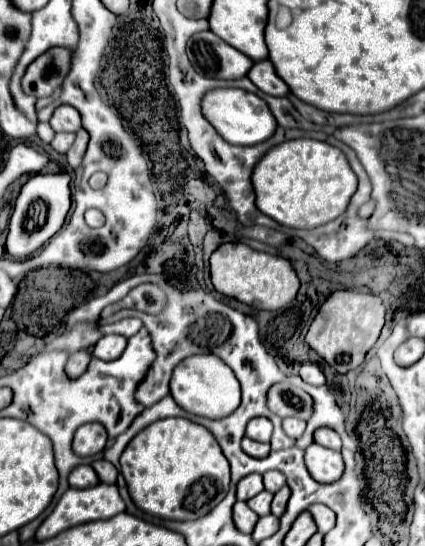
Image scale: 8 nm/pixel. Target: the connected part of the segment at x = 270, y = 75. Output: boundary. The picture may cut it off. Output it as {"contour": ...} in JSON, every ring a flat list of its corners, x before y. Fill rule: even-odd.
{"contour":[[269,59,265,61,257,61,253,65,253,69,247,75,263,93,275,95,275,97,287,97,289,95,289,87,285,85,285,81,281,81,281,77,277,75,277,71,273,69,273,63]]}

